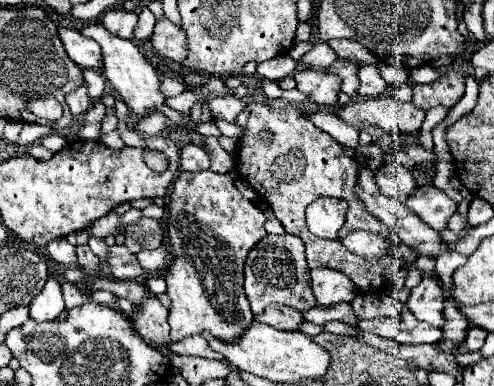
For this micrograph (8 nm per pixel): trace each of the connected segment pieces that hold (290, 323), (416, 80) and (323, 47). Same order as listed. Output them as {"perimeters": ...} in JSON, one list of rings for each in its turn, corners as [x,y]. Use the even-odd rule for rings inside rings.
{"perimeters":[[[[268,305],[262,313],[254,315],[258,323],[266,323],[274,329],[284,331],[298,331],[298,325],[302,323],[302,313],[292,307],[280,307],[280,305]]],[[[424,65],[424,67],[418,67],[418,69],[408,71],[408,79],[406,79],[406,83],[408,83],[410,87],[416,87],[416,85],[432,83],[432,81],[436,81],[438,77],[440,77],[440,71],[438,71],[438,69],[432,69],[432,67]]],[[[316,43],[312,47],[312,51],[304,53],[300,57],[300,65],[304,67],[312,67],[312,69],[326,69],[330,63],[334,63],[338,57],[334,55],[334,51],[326,45],[326,43]]]]}

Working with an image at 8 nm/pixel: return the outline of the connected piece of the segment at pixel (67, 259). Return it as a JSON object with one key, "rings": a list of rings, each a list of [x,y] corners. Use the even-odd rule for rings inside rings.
{"rings":[[[54,239],[52,243],[48,243],[48,253],[50,257],[64,265],[64,267],[78,267],[78,261],[76,261],[76,247],[70,245],[66,239]]]}

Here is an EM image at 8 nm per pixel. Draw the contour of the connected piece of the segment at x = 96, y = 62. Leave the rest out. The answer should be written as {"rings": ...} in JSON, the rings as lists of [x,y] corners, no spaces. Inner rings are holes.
{"rings":[[[60,27],[60,39],[68,51],[68,57],[82,69],[98,69],[100,67],[100,45],[94,39],[84,37],[76,29]]]}

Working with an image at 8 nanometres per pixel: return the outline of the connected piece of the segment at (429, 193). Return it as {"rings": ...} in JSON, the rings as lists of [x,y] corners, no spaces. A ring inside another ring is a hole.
{"rings":[[[436,187],[414,189],[406,201],[406,207],[436,231],[446,229],[450,215],[456,213],[456,203]]]}

